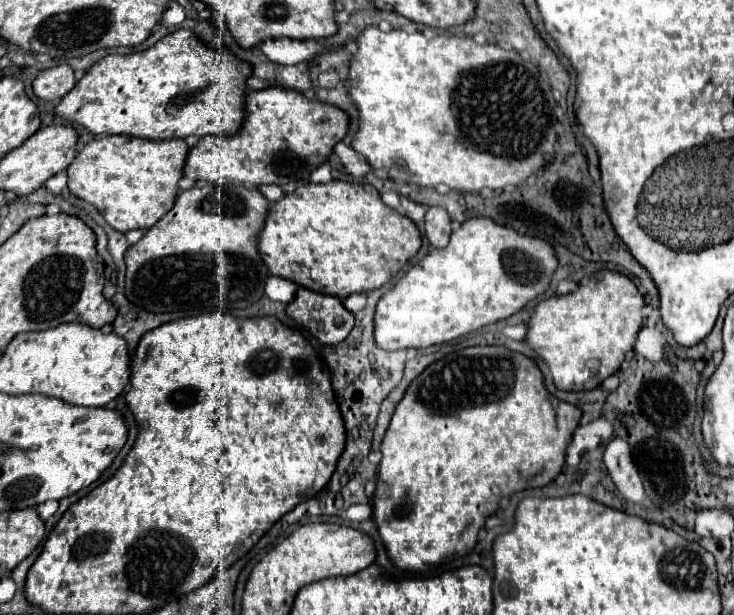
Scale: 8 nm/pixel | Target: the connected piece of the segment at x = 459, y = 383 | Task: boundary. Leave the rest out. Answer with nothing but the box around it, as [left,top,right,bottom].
[372,345,582,571]

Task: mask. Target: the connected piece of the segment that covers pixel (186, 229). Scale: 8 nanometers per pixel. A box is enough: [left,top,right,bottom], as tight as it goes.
[126,183,270,313]

